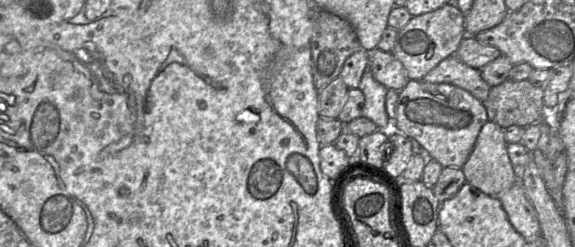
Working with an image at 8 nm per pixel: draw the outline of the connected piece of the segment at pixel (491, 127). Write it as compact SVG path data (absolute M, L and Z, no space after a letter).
M488 121L482 127L474 149L462 168L466 182L484 194L498 199L502 192L518 183L508 155L507 145L503 129L498 124Z

